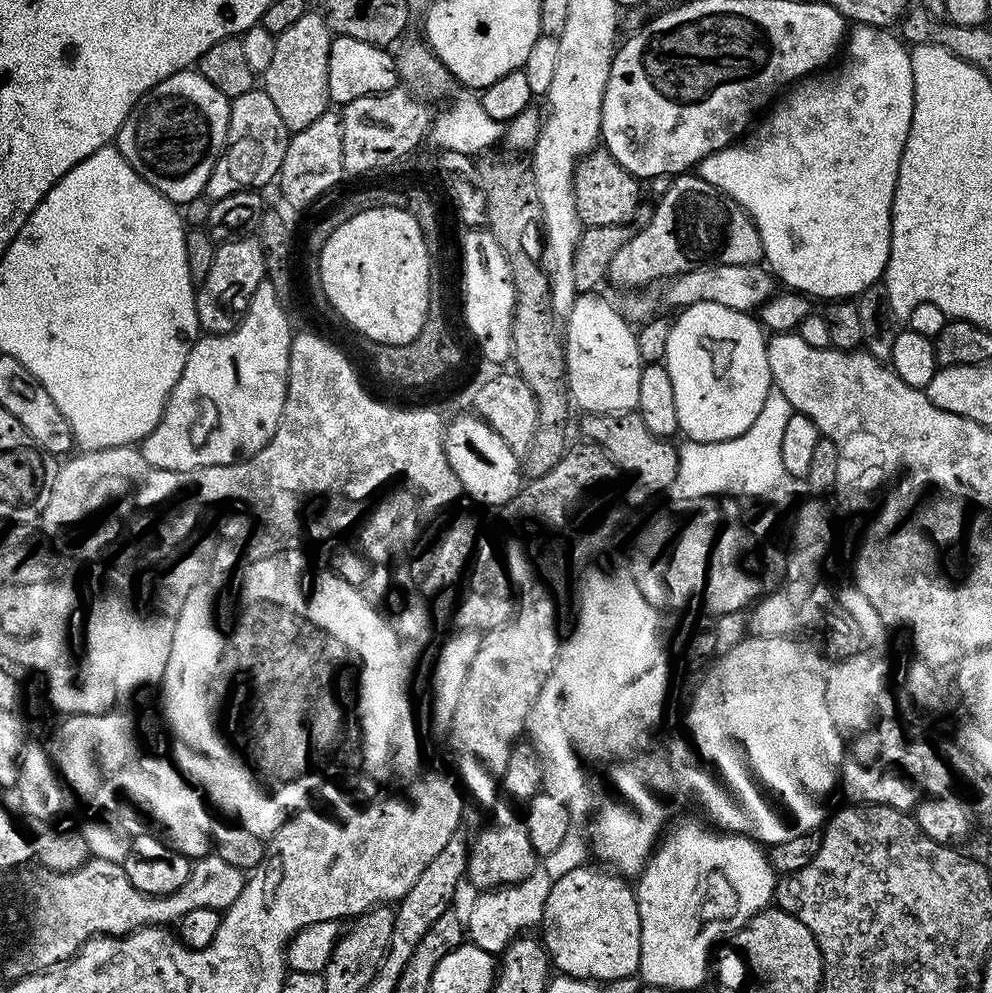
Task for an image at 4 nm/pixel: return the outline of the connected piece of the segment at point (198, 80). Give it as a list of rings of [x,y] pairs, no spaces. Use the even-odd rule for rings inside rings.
[[[185,70],[174,73],[170,78],[158,82],[145,96],[137,102],[132,113],[121,126],[114,144],[130,162],[130,166],[154,190],[158,190],[165,198],[179,206],[190,202],[190,198],[204,195],[204,187],[210,178],[210,170],[214,170],[216,159],[224,151],[228,143],[228,119],[230,110],[229,97],[218,90],[218,86],[210,86],[206,78],[198,70]]]

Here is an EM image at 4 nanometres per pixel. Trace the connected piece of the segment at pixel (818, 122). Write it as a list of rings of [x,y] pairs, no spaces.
[[[856,24],[853,29],[853,32],[851,29],[847,33],[846,43],[842,48],[842,59],[835,67],[828,70],[833,70],[833,72],[825,71],[823,74],[805,76],[803,80],[793,83],[775,101],[771,111],[755,125],[756,133],[754,133],[754,128],[751,134],[745,135],[739,142],[733,142],[720,152],[710,154],[698,165],[698,174],[703,180],[710,182],[710,186],[714,186],[719,192],[725,192],[728,199],[738,202],[738,206],[742,206],[742,210],[748,212],[748,217],[752,219],[762,238],[764,260],[773,277],[779,283],[781,280],[784,283],[781,285],[785,289],[802,292],[809,298],[821,296],[824,302],[856,298],[860,292],[877,283],[884,275],[884,268],[888,264],[890,254],[892,199],[898,182],[898,166],[902,162],[902,154],[906,146],[906,138],[910,134],[914,114],[914,70],[912,69],[912,54],[906,47],[905,41],[899,35],[891,36],[888,30],[876,28],[872,24]]]

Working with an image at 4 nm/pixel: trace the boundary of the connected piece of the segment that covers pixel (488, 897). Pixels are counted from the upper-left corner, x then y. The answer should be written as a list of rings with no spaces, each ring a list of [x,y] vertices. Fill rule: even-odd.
[[[537,866],[530,878],[510,887],[493,888],[481,891],[464,918],[465,933],[469,943],[486,950],[492,955],[499,955],[519,934],[530,927],[539,925],[545,910],[547,895],[550,894],[552,879],[544,867]]]

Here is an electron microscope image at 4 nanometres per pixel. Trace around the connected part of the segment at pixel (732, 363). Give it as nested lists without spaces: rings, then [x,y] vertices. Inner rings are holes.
[[[718,302],[692,304],[677,316],[680,317],[671,321],[663,363],[670,374],[670,382],[674,382],[680,432],[688,440],[697,440],[698,443],[720,443],[738,438],[753,425],[754,418],[762,414],[766,394],[774,388],[765,329],[759,319],[749,313],[718,306]]]

